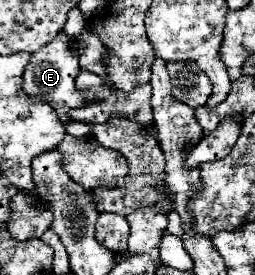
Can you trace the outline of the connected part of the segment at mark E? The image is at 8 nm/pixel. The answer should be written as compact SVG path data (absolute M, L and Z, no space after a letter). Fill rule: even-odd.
M61 30L45 48L31 54L31 60L29 60L29 64L25 68L25 74L23 74L23 90L27 94L51 104L57 110L59 120L63 124L67 124L67 122L71 122L69 116L67 116L69 108L79 108L87 100L91 100L91 98L83 98L75 88L75 76L79 72L81 72L81 68L79 68L79 54L77 54L77 48L75 48L75 40L69 38Z

